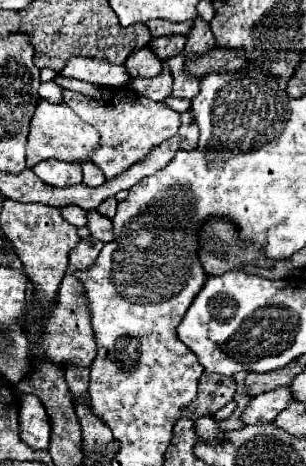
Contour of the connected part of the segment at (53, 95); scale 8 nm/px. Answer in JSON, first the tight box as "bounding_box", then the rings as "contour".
{"bounding_box":[38,82,62,104],"contour":[[[42,82],[38,94],[40,94],[42,100],[48,100],[52,104],[60,104],[62,102],[62,88],[56,82]]]}

